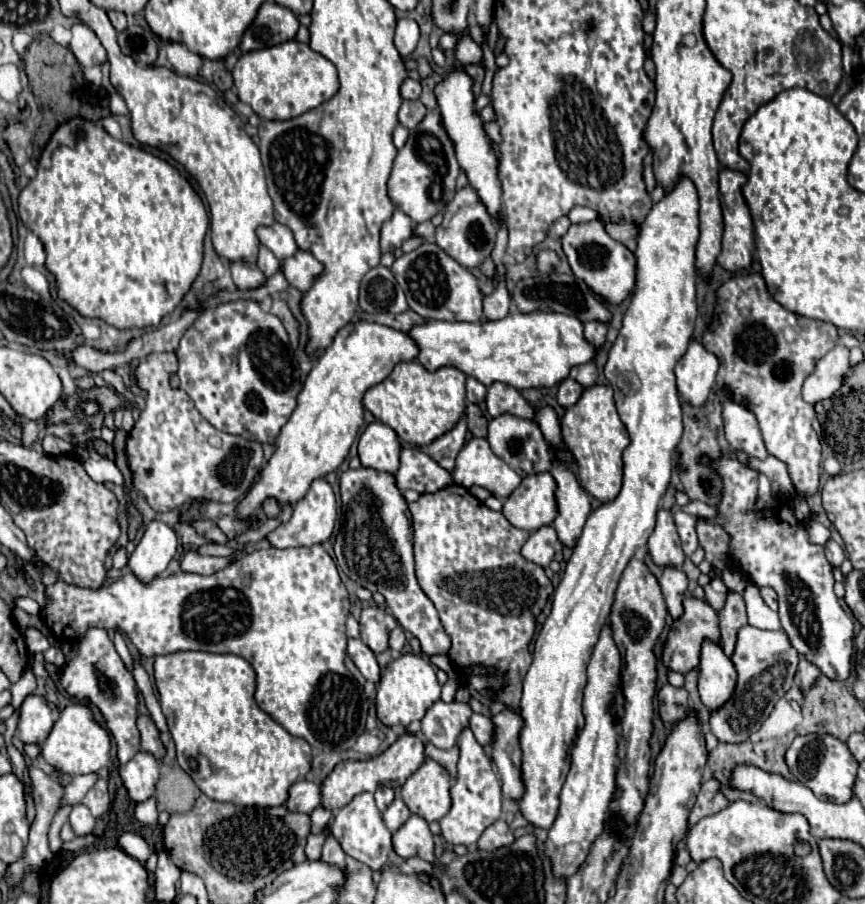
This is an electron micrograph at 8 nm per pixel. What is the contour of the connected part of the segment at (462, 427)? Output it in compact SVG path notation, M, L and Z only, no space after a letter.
M462 416L462 420L460 420L450 432L446 432L446 434L440 436L440 438L436 438L436 440L428 446L428 454L430 454L442 468L446 468L448 472L452 472L452 470L454 470L456 456L458 456L458 452L460 452L462 446L464 446L464 436L466 436L467 431L466 418Z

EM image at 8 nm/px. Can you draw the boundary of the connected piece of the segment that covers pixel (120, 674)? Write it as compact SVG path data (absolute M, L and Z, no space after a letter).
M94 628L86 632L86 638L78 644L78 658L72 660L62 670L62 686L64 690L78 698L78 700L90 700L100 708L100 712L106 718L106 728L116 740L118 746L118 760L120 764L126 764L138 750L140 750L140 734L136 728L136 716L138 716L138 690L132 674L122 664L110 636L106 630Z

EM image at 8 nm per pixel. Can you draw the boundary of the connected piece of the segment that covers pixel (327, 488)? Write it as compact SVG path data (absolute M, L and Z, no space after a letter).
M316 478L302 500L294 504L294 512L290 522L280 524L274 532L266 536L266 540L274 548L298 548L298 546L314 546L322 544L332 534L332 522L336 522L336 498L332 486L324 478Z

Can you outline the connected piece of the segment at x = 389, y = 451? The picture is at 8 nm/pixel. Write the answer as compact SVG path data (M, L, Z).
M382 422L368 424L358 440L358 456L362 466L394 474L400 462L400 442L396 432Z

